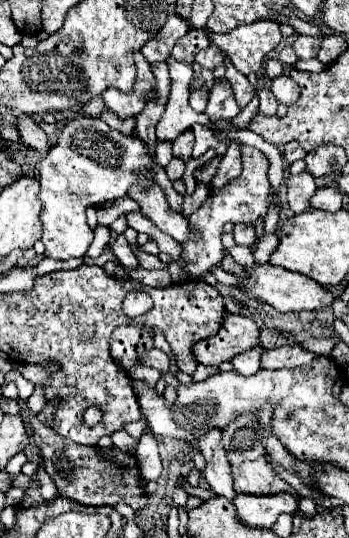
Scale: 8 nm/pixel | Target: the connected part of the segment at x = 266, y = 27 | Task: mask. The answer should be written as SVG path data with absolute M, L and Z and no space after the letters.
M261 20L239 26L227 34L217 34L213 40L217 46L225 46L225 50L229 50L235 68L247 76L261 68L263 58L283 40L283 36L277 30L277 22Z

